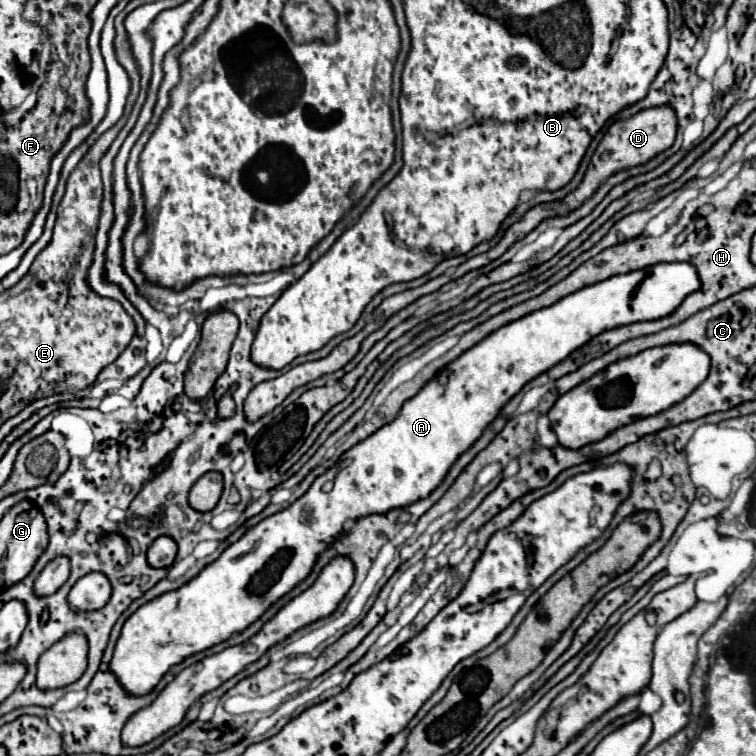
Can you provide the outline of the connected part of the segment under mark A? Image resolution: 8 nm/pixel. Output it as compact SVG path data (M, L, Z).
M656 263L638 271L608 277L600 283L582 287L550 307L528 313L484 337L480 343L464 351L458 359L448 363L446 385L442 383L444 369L430 379L412 399L408 399L398 417L382 425L376 433L366 437L348 449L336 465L324 475L316 477L310 489L296 499L290 507L262 519L258 525L248 529L236 543L232 543L216 561L206 565L194 579L182 587L162 593L152 601L144 603L134 611L122 627L118 637L110 671L118 677L122 687L132 695L150 693L162 675L186 657L204 651L216 643L226 641L230 635L244 631L254 623L274 601L294 589L302 579L308 577L320 551L328 547L340 533L346 519L358 519L370 513L386 513L396 507L408 507L410 503L428 497L444 479L452 463L482 435L482 431L496 419L500 409L534 377L548 371L556 363L564 361L572 351L588 343L592 337L606 329L630 325L636 321L654 321L670 315L686 295L702 287L696 267L690 263Z

